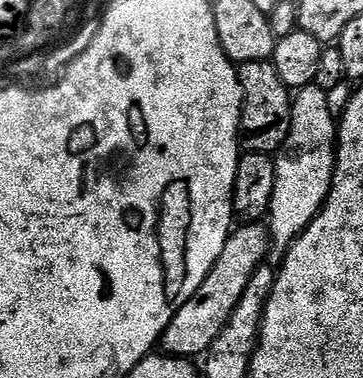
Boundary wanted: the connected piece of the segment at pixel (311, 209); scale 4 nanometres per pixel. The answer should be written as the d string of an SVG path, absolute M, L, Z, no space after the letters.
M312 84L293 94L292 123L288 139L274 157L276 191L268 214L272 257L281 263L290 244L314 221L331 191L337 157L337 120L329 113L331 98L319 85Z

